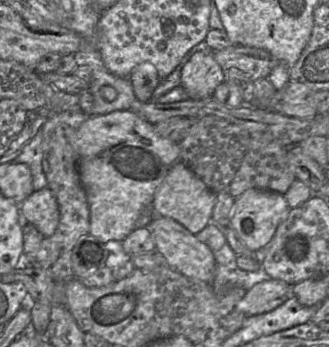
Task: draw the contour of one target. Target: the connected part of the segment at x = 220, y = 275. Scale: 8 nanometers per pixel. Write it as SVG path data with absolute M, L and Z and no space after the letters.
M227 242L214 253L216 268L211 285L217 293L232 287L248 291L256 283L268 278L261 270L246 272L240 269L236 263L236 257L236 253Z

